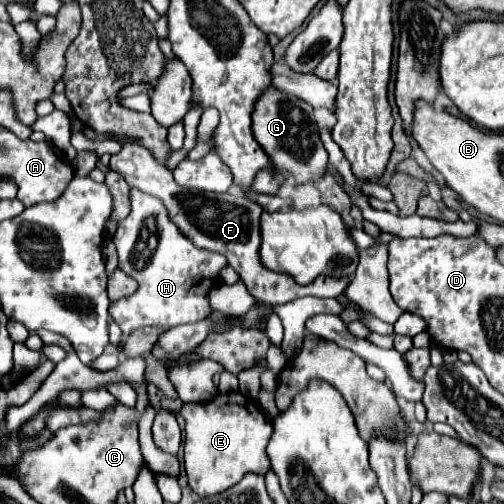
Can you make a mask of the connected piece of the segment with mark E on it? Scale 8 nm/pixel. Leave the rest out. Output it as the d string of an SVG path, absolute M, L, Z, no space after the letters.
M216 395L208 403L184 403L180 409L180 415L186 421L186 441L184 441L184 469L190 481L190 487L200 497L222 493L224 489L230 489L236 485L246 473L254 471L264 475L270 469L270 461L266 455L266 445L272 437L272 419L260 411L254 399L250 397L232 397L228 395Z

